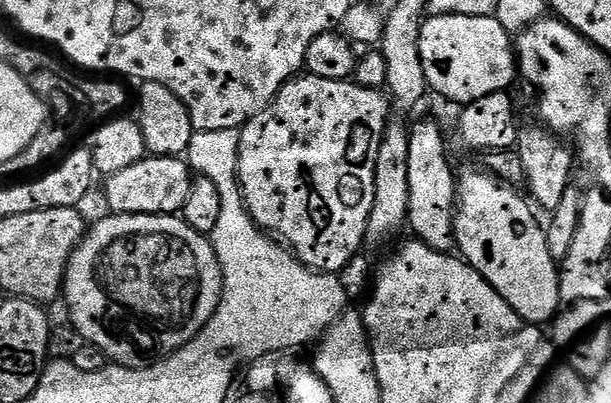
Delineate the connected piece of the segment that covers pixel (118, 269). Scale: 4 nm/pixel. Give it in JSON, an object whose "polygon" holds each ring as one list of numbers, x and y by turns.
{"polygon":[[106,214,103,220,98,220,89,225,88,231,82,237,82,241,78,243,78,247,74,249,74,253,70,256,70,261,66,267,66,279,64,281,64,301,66,300,66,308,70,311,68,316,69,323,73,324,76,330,80,330,80,334,86,339,88,344,92,346,100,346,100,350,104,350,107,361,113,362,115,365,123,368,145,368,147,364,153,364,157,361,164,360,171,356,174,352,179,352,187,342,192,338,196,338,198,331,208,322,208,318,212,318,212,314,216,310,216,306,222,297,222,271,218,265,218,259,214,253,214,245,210,243,209,239,203,233,198,232,192,226,188,226,186,221,179,218,177,215,172,216,124,216,121,214]]}

